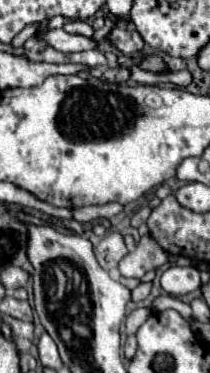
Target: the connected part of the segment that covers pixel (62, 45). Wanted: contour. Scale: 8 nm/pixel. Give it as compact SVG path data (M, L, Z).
M62 28L60 30L50 30L46 34L38 32L38 36L44 38L48 46L52 46L52 48L64 52L64 54L96 48L96 40L94 38L84 38L84 36L78 36L78 34L68 34Z

